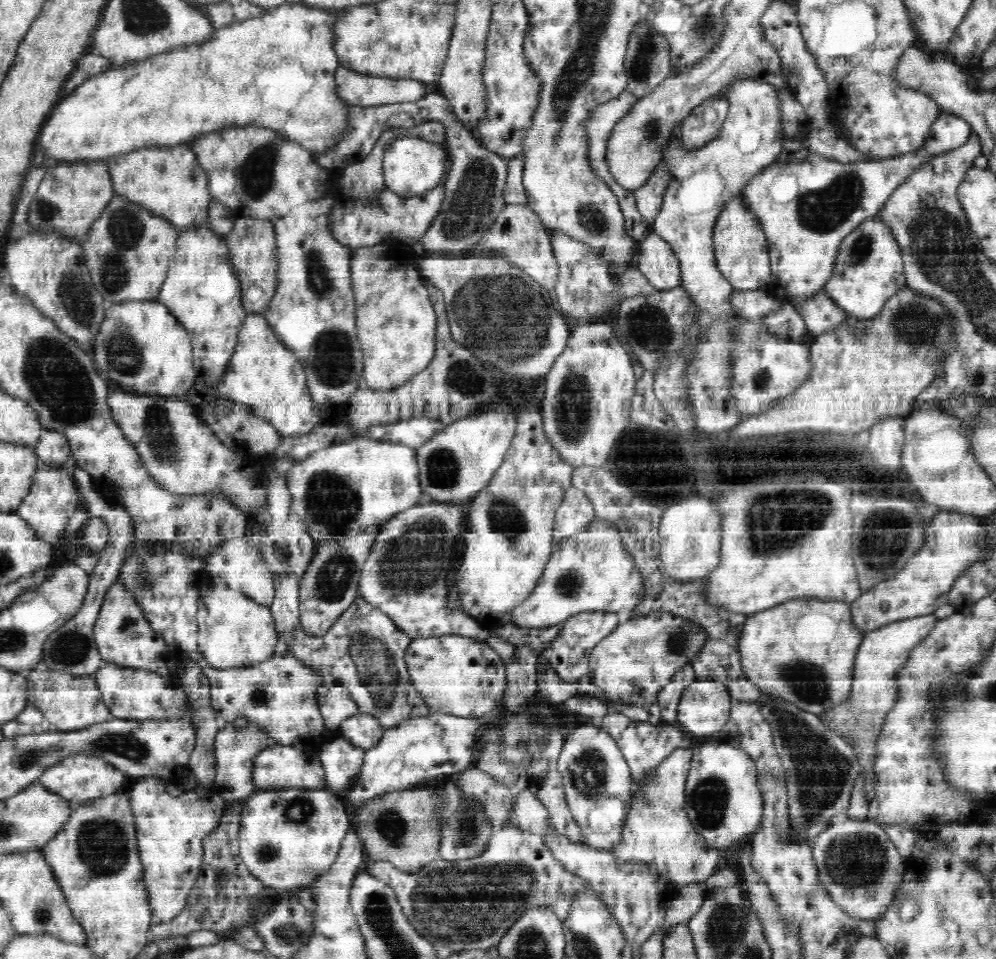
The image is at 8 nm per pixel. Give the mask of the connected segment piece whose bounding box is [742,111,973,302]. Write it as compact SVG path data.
M942 111L932 125L926 146L911 154L878 161L843 163L821 153L810 153L804 161L778 162L768 165L762 172L755 174L742 191L748 192L747 204L752 204L752 208L760 212L759 222L767 235L771 260L769 292L782 301L800 299L803 302L818 295L833 274L843 239L854 232L860 224L877 217L893 189L914 169L932 160L933 157L962 146L971 138L972 133L971 124L963 117Z

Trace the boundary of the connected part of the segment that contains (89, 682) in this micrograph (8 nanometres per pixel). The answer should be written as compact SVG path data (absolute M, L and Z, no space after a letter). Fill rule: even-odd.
M36 668L25 674L27 704L39 708L54 730L79 731L110 719L110 709L103 701L96 679L92 675L77 677L56 670Z

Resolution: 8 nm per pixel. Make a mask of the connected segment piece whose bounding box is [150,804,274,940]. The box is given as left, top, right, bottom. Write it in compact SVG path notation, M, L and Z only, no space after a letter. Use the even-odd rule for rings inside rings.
M240 804L223 815L219 826L203 839L201 874L195 886L191 888L186 908L169 921L153 924L150 927L151 940L162 940L201 930L216 932L222 938L229 938L238 927L254 926L255 920L260 918L273 902L274 894L270 894L270 888L261 884L260 880L248 871L239 856ZM219 877L226 877L226 884L219 884Z

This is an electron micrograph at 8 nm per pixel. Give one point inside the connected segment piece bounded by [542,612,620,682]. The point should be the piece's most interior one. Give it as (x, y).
(568, 656)

